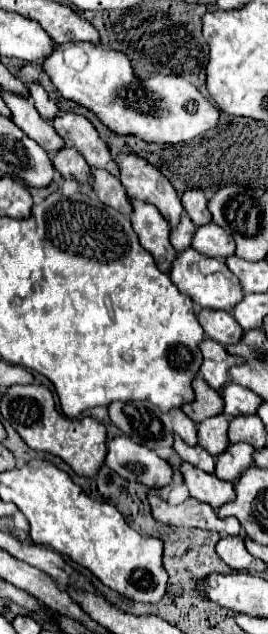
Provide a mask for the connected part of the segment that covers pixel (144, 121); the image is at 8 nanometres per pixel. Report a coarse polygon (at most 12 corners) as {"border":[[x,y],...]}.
{"border":[[55,46],[43,70],[111,132],[179,144],[219,110],[115,50]]}

